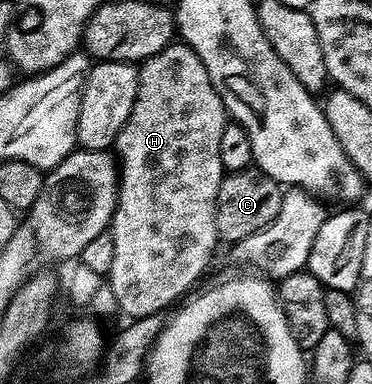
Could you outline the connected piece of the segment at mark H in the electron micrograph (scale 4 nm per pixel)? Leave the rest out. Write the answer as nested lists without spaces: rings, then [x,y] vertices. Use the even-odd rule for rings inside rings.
[[[171,43],[164,50],[158,51],[152,58],[146,58],[139,66],[139,71],[138,95],[134,99],[134,107],[130,107],[130,119],[126,119],[122,131],[118,131],[118,139],[114,146],[120,171],[120,190],[116,196],[116,210],[110,226],[110,232],[114,239],[114,263],[110,263],[110,271],[106,274],[107,288],[112,291],[119,312],[121,314],[124,312],[128,319],[155,317],[163,314],[162,311],[167,305],[173,304],[172,306],[175,306],[189,292],[187,289],[207,271],[208,264],[212,261],[212,252],[215,251],[216,245],[218,246],[216,196],[220,194],[220,184],[226,175],[220,154],[222,131],[226,124],[226,110],[220,98],[220,92],[214,87],[202,59],[198,59],[198,55],[194,55],[194,51],[189,45]]]

